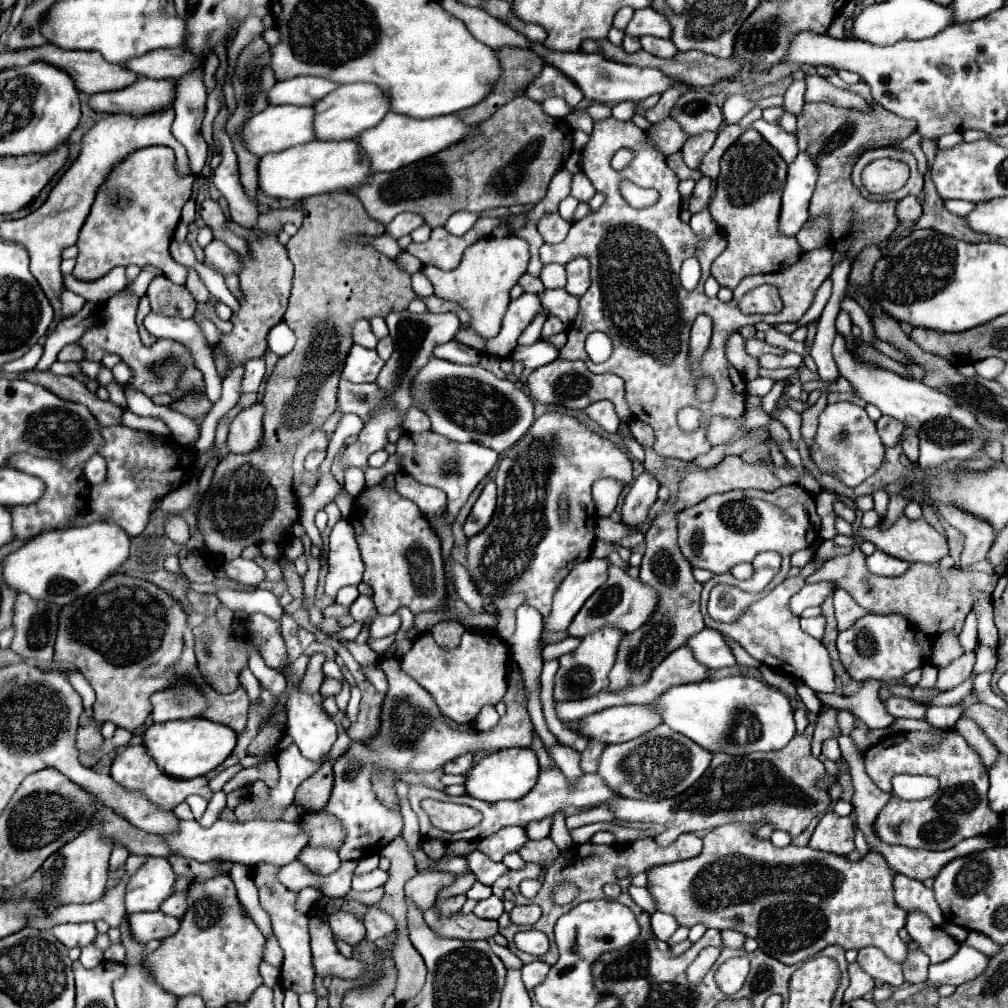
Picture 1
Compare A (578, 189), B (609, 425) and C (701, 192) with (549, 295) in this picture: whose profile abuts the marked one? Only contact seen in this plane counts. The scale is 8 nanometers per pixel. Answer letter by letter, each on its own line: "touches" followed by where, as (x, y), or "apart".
A: apart
B: apart
C: apart

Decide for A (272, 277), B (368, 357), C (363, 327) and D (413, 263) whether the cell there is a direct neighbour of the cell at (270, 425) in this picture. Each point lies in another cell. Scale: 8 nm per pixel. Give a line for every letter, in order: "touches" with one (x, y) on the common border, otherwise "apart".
A: touches (291, 280)
B: touches (345, 360)
C: touches (353, 326)
D: touches (400, 268)

